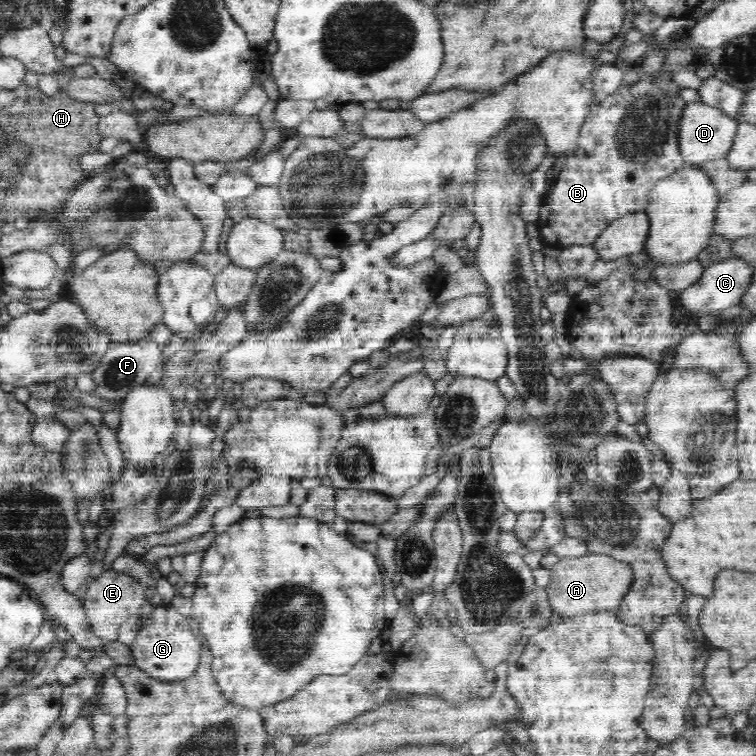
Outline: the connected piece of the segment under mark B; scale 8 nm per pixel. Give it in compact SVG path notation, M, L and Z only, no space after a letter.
M661 67L658 72L654 74L644 74L640 76L634 84L626 86L626 84L620 84L616 89L616 92L612 94L601 96L596 98L593 104L590 106L586 117L580 126L579 137L577 140L577 146L584 149L584 156L572 156L568 158L566 163L557 168L557 174L553 180L553 187L548 192L545 192L542 197L542 202L539 210L539 216L535 221L537 229L539 230L540 239L547 246L552 247L569 247L572 245L593 245L596 242L598 236L600 236L610 223L613 223L618 217L628 215L629 213L644 211L650 202L649 194L660 179L670 176L670 173L678 168L682 168L684 164L684 155L681 151L681 120L685 116L686 106L688 106L687 100L684 100L681 95L682 86L679 86L674 81L674 74L679 72L664 72L664 68Z

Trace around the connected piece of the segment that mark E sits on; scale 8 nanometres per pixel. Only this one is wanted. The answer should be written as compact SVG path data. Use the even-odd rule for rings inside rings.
M110 569L95 578L86 588L84 599L81 601L85 610L85 617L92 632L103 641L114 641L122 624L133 615L139 614L140 606L149 599L146 596L146 586L123 572Z

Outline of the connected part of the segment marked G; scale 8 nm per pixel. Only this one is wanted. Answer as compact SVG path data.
M168 605L156 606L151 615L143 617L143 625L131 644L135 664L162 680L182 680L194 672L200 660L200 642L190 631L189 619Z

